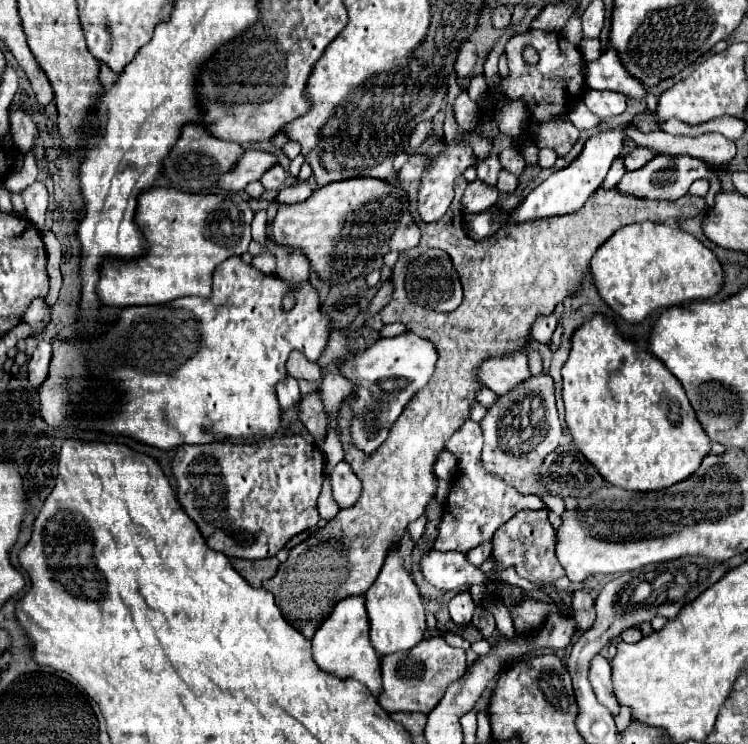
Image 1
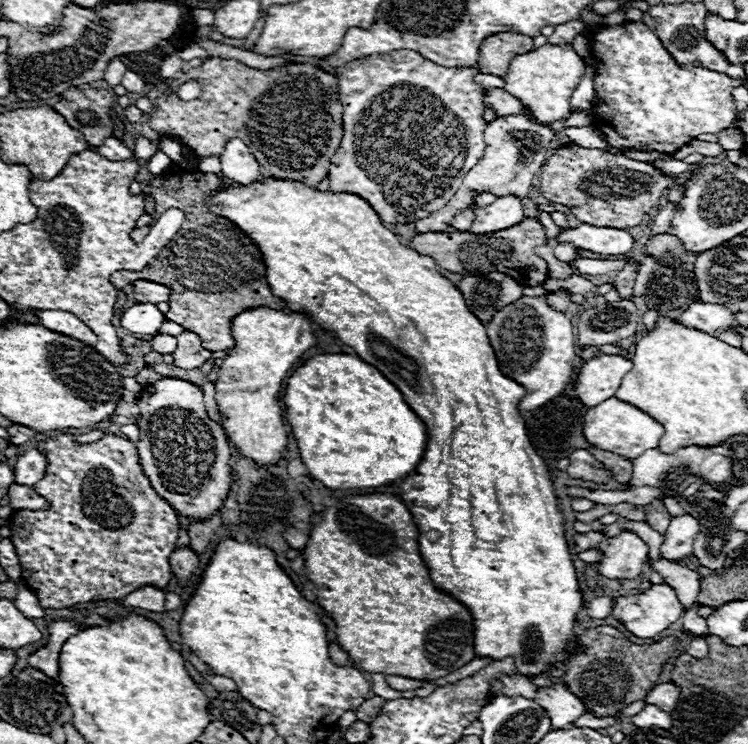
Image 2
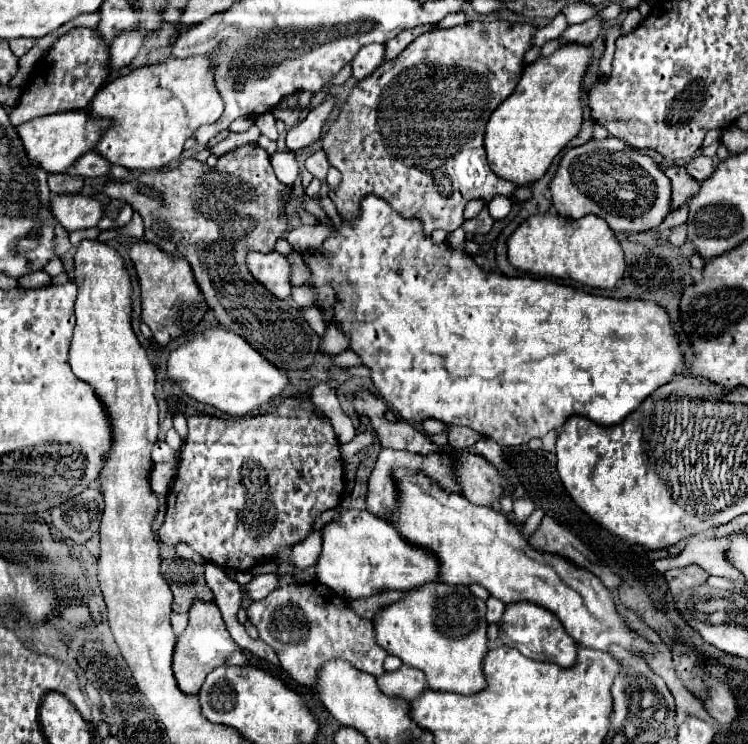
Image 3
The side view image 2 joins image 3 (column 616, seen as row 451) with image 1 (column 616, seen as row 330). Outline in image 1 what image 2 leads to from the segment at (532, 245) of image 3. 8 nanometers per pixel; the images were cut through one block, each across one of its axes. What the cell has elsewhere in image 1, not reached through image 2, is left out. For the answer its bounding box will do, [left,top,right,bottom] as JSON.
[590,222,724,322]

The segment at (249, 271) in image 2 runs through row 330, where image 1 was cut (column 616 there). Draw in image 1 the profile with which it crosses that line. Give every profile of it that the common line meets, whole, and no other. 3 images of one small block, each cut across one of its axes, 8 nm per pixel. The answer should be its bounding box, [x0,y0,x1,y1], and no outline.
[264,176,706,640]

